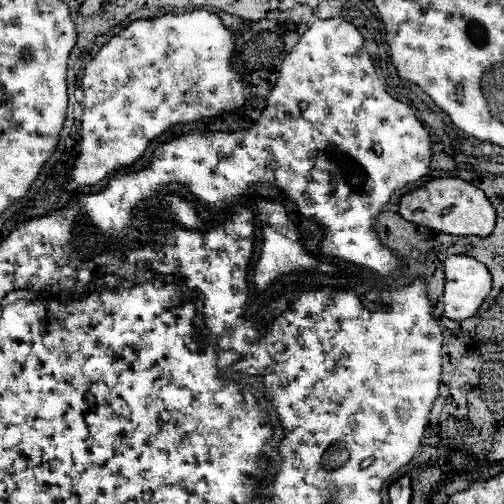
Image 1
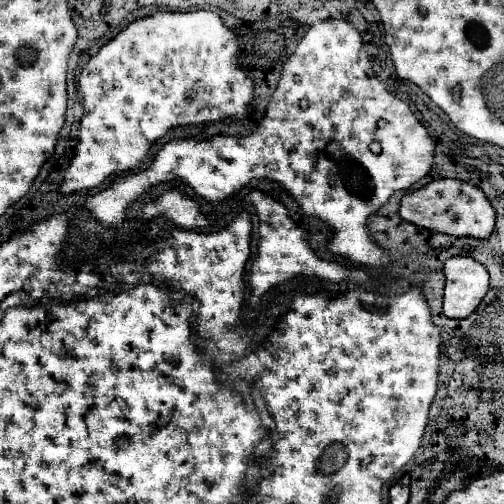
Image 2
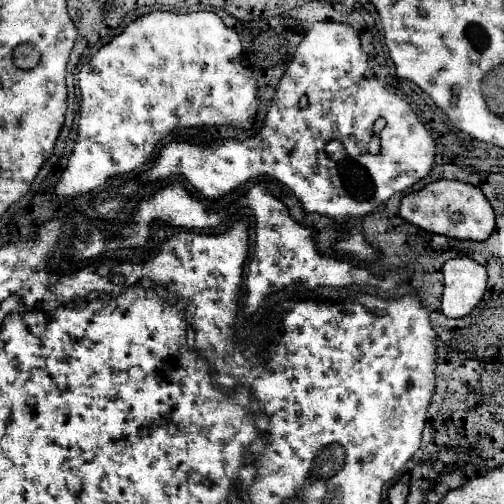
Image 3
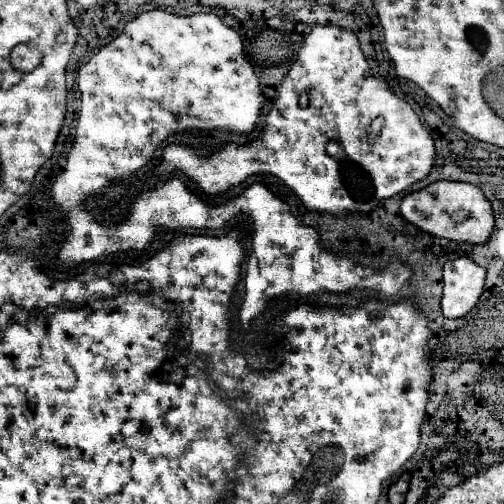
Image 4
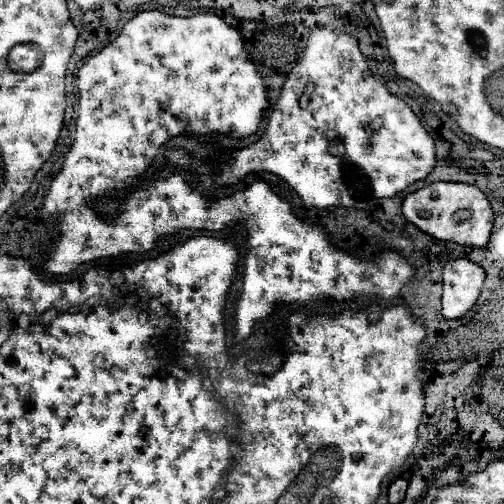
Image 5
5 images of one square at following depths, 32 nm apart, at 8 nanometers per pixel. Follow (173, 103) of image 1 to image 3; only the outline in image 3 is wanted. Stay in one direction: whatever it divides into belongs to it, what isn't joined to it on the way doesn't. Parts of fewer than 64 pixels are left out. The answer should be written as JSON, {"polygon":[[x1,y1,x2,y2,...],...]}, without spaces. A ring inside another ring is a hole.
{"polygon":[[152,12,130,22,112,42,102,46,88,64,80,68,78,86,82,94,82,114,78,138,68,160,56,194,62,200,98,190,110,176,128,174,140,168,152,154,154,146,174,128,182,126,240,126,250,128,258,110,256,78,240,62,242,44,216,12]]}

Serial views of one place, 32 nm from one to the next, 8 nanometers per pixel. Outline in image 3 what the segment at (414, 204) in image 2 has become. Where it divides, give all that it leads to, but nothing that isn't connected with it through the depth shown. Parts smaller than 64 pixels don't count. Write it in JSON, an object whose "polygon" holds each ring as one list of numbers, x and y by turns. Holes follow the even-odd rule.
{"polygon":[[436,180,420,192,406,194,400,204,400,216,422,230,458,240,486,240,494,230,494,210,482,190,458,180]]}

